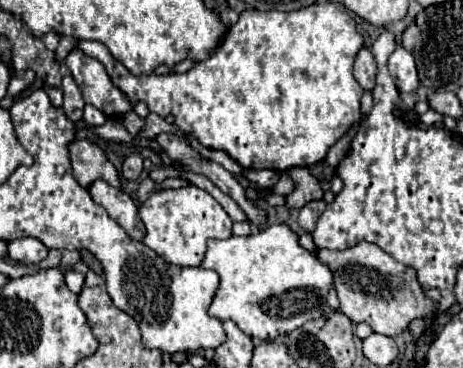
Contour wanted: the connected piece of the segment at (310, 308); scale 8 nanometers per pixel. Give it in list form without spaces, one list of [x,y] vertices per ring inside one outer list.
[[[274,224],[264,228],[262,232],[248,236],[210,240],[202,266],[212,268],[220,274],[220,286],[208,314],[222,322],[232,320],[244,334],[260,340],[276,340],[278,336],[290,334],[304,322],[320,318],[324,314],[324,308],[328,308],[326,296],[334,286],[332,270],[322,264],[314,252],[308,252],[298,244],[298,234],[288,224]]]

